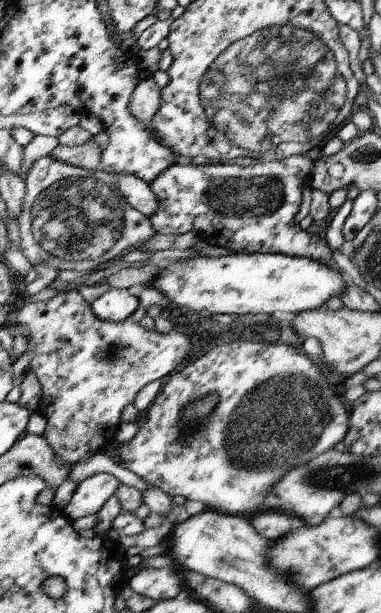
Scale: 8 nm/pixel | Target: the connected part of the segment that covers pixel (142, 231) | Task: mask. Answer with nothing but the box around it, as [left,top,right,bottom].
[17,154,155,274]

